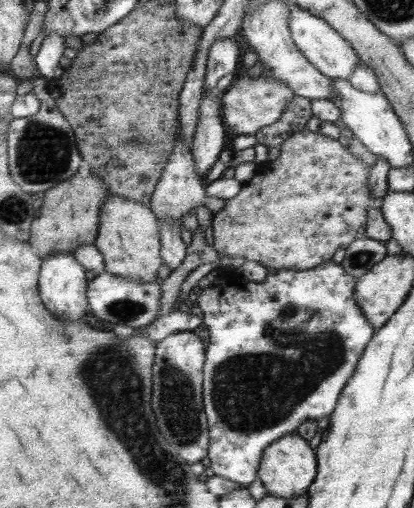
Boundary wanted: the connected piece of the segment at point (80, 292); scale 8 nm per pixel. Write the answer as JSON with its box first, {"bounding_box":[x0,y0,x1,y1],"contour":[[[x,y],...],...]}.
{"bounding_box":[38,252,86,321],"contour":[[[54,252],[52,256],[42,258],[38,274],[38,291],[42,303],[62,321],[82,320],[86,311],[86,271],[70,252]]]}

